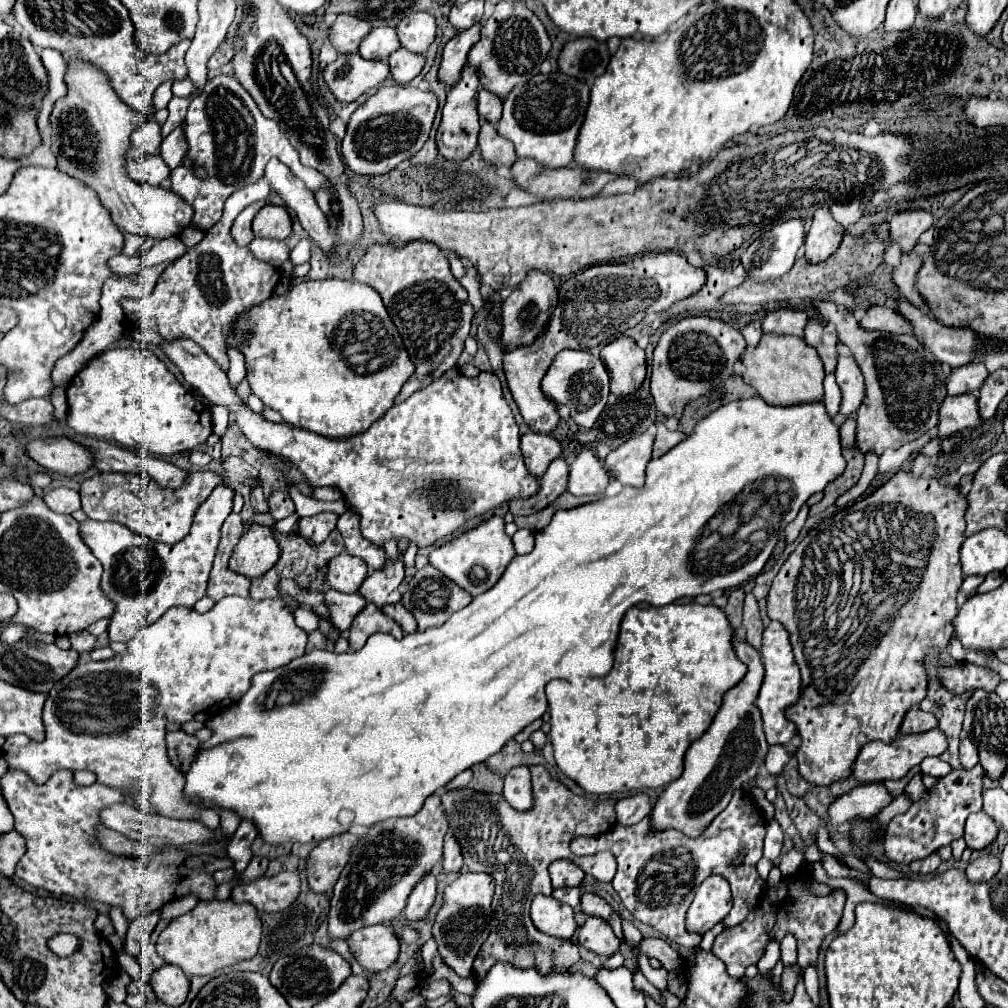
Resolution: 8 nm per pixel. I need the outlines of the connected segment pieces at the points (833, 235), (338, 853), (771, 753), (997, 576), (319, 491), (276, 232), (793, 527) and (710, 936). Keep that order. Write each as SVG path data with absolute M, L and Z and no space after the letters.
M820 206L814 212L812 218L812 226L806 234L806 258L808 262L816 264L826 260L842 242L844 238L844 228L832 218L830 210L824 206Z
M340 834L320 842L308 856L308 884L314 892L324 894L334 888L344 864L350 858L350 848L358 842L354 834Z
M770 746L766 760L764 760L766 770L770 774L780 774L784 764L790 760L790 754L792 754L792 750L788 746Z
M990 572L988 576L986 576L986 580L980 584L980 588L976 588L976 594L984 594L984 592L988 592L988 590L994 590L994 588L998 588L1000 584L1002 584L1002 580L1004 580L1004 574L1002 572Z
M328 486L328 488L314 488L314 492L312 492L312 498L316 498L316 500L326 500L326 502L332 502L332 500L340 500L340 498L342 498L342 494L340 494L340 490L338 490L338 488L332 488L332 486Z
M266 204L252 222L254 236L260 238L274 238L274 240L286 240L292 232L292 218L290 212L276 204Z
M804 504L804 506L800 508L798 516L794 518L794 522L790 522L790 524L784 528L784 532L786 532L786 544L792 544L792 542L798 538L800 530L802 530L802 526L804 526L804 522L806 522L806 518L808 518L808 506Z
M722 922L716 924L712 929L708 930L702 938L699 947L704 951L710 951L714 942L714 939L718 934L724 930L724 925Z

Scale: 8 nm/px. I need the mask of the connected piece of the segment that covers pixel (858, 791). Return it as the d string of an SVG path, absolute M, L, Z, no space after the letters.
M862 784L852 792L837 797L830 805L828 814L831 825L836 828L842 822L852 820L856 816L874 818L890 802L892 802L892 796L884 788L884 784Z

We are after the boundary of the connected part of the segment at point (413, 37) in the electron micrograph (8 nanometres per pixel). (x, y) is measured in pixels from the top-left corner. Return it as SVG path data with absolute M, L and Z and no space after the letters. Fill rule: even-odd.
M416 12L404 18L396 30L404 48L416 54L424 54L436 38L436 20L428 12Z

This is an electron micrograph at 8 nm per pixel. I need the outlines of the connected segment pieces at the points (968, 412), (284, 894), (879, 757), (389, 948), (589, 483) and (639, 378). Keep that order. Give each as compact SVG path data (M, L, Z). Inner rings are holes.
M958 394L948 396L938 412L938 436L946 438L954 432L960 432L964 428L974 428L980 424L978 414L978 402L974 394Z
M280 872L272 878L260 876L250 884L232 890L232 902L250 902L258 912L282 912L292 906L300 894L300 878L294 872Z
M938 728L924 732L924 734L908 734L908 736L900 736L896 738L892 744L884 744L884 742L868 742L860 754L858 760L854 764L854 772L852 776L858 778L860 782L882 782L882 780L900 780L904 778L914 766L920 766L920 762L928 756L940 756L944 754L948 748L948 740L944 736L944 732L940 732Z
M392 924L360 928L348 938L348 944L356 960L374 972L388 968L398 958L400 950L400 942Z
M582 448L570 464L568 492L572 496L602 494L608 486L608 474L590 448Z
M632 338L612 340L600 350L600 358L610 374L610 390L616 396L632 394L646 378L644 350Z

